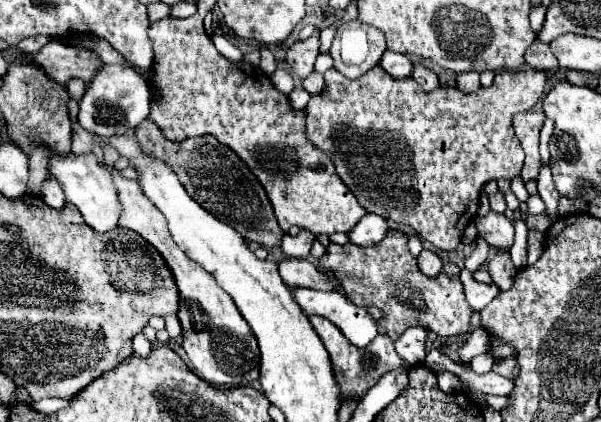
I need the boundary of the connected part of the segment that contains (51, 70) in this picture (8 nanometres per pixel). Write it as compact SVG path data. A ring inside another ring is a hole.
M49 40L37 54L27 54L25 60L39 66L47 74L47 78L59 84L75 76L91 80L95 70L101 66L101 60L99 56L95 56L95 52L79 50L59 40Z

